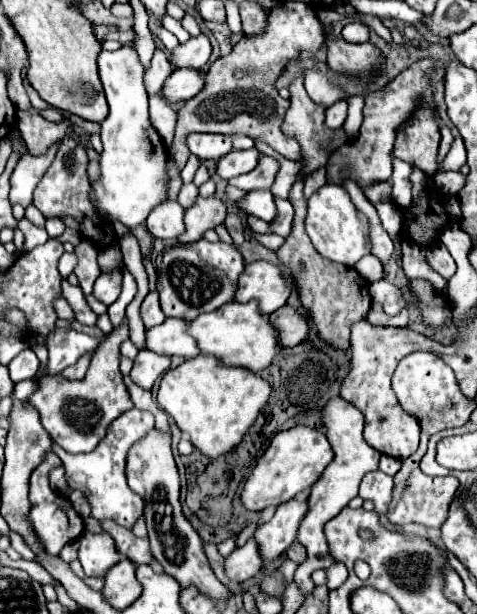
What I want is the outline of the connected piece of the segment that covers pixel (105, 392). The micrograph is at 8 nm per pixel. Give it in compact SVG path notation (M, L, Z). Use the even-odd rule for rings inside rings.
M127 321L119 329L115 329L95 351L89 371L81 381L71 381L61 375L43 377L39 379L39 391L29 399L29 403L39 411L41 423L51 439L59 443L67 453L93 451L105 437L109 423L133 407L119 371L119 345L123 343L123 339L129 339Z

